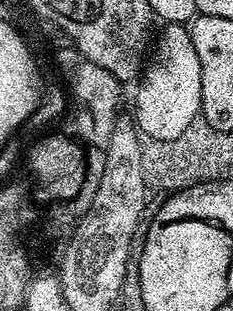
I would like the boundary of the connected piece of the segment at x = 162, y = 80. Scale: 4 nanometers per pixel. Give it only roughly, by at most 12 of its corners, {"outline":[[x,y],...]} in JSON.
{"outline":[[189,26],[158,33],[136,126],[175,140],[201,112]]}

